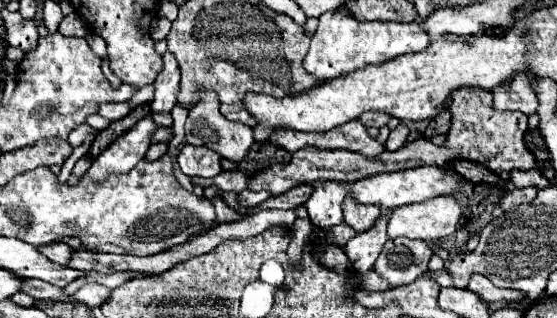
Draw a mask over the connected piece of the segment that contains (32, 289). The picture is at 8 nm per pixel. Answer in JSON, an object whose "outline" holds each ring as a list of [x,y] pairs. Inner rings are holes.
{"outline":[[[24,279],[22,293],[28,293],[34,299],[52,299],[52,301],[72,301],[70,295],[66,295],[64,289],[58,289],[46,281],[40,279]]]}

